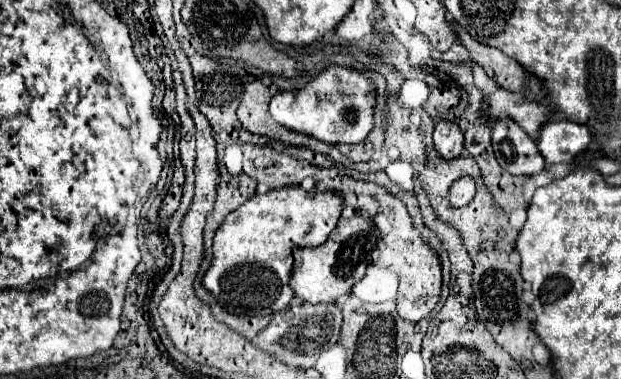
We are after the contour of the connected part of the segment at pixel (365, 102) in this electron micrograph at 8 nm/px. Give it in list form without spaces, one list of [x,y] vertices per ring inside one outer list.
[[[331,65],[317,79],[301,87],[299,93],[281,91],[269,103],[269,115],[285,129],[309,135],[325,143],[361,143],[373,127],[373,95],[375,85],[349,67]]]

